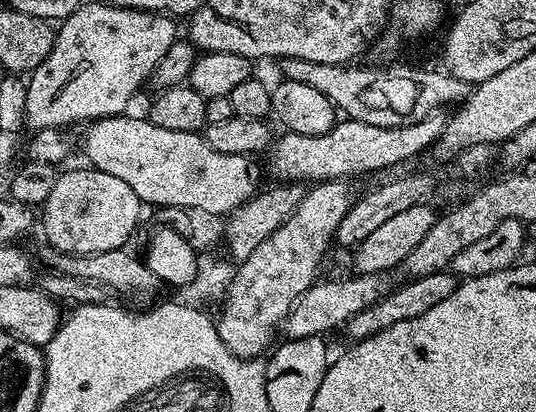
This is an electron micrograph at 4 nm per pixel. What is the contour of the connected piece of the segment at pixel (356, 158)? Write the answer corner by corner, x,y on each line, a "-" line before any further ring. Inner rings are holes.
433,114
412,125
370,126
369,123
341,119
326,134
307,136
285,131
273,139
267,153
268,172
276,182
319,182
348,180
367,172
380,172
404,164
416,155
427,153
444,129
445,117

